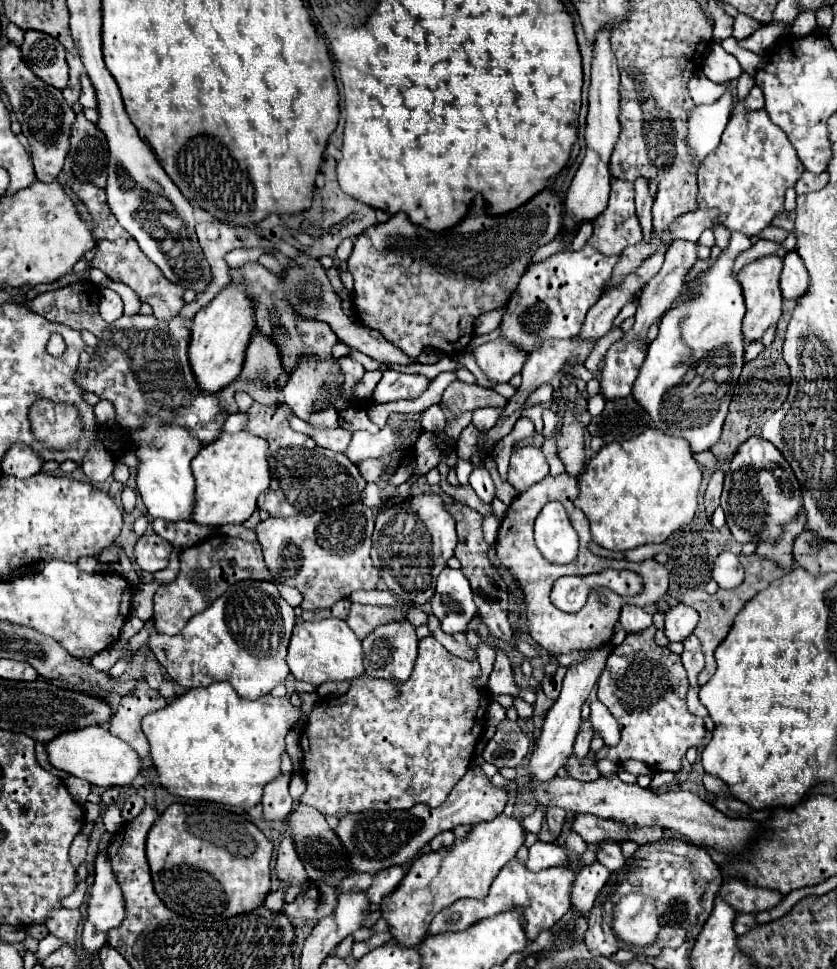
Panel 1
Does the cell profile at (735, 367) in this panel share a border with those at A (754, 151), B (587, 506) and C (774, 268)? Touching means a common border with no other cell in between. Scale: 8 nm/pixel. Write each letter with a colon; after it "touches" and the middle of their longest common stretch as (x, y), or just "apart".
A: touches (743, 232)
B: touches (675, 436)
C: touches (744, 305)

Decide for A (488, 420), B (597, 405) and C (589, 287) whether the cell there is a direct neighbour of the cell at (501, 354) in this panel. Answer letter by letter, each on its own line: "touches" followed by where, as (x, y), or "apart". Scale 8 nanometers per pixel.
A: apart
B: apart
C: touches (513, 344)

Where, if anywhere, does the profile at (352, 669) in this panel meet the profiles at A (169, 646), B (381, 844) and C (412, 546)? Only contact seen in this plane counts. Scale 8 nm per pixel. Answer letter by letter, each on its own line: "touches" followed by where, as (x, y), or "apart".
A: touches (287, 647)
B: apart
C: apart

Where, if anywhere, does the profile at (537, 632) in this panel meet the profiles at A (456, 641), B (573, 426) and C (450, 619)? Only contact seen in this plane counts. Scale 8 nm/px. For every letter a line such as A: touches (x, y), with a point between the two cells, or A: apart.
A: apart
B: touches (571, 475)
C: apart

